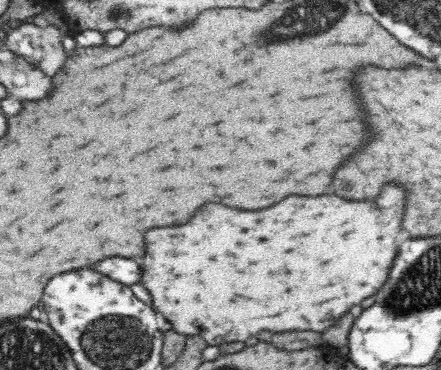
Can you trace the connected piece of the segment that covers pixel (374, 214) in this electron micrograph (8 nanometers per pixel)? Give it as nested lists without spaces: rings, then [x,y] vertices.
[[[385,186],[381,190],[381,196],[377,200],[369,202],[347,202],[341,200],[339,196],[287,196],[285,200],[277,202],[271,208],[265,210],[233,210],[223,204],[203,204],[195,216],[183,224],[183,226],[165,226],[165,228],[149,228],[145,232],[145,256],[141,260],[141,270],[143,270],[143,286],[149,290],[153,298],[153,308],[161,312],[171,324],[173,330],[186,337],[205,336],[209,346],[221,346],[227,342],[237,342],[237,340],[247,340],[249,336],[259,334],[261,330],[271,330],[271,332],[285,332],[285,330],[315,330],[315,332],[325,332],[329,326],[335,324],[347,310],[359,302],[363,302],[367,296],[375,294],[379,286],[385,282],[389,266],[397,254],[395,250],[395,236],[401,228],[401,216],[405,210],[405,192],[397,186]]]

